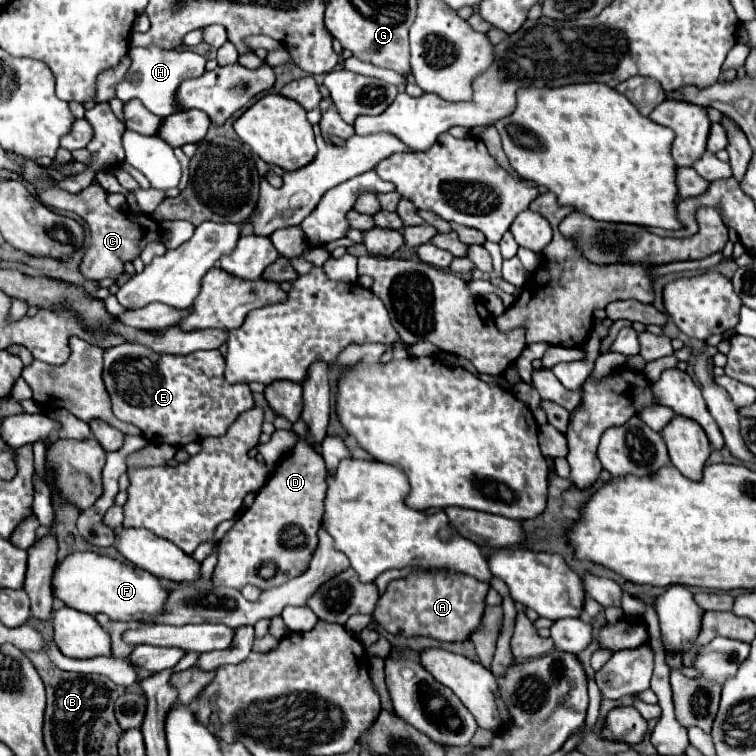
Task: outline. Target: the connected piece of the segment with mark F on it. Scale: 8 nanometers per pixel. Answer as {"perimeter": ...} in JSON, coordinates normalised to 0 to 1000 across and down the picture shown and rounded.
{"perimeter":[[[102,729],[78,742],[70,755],[67,776],[70,790],[75,790],[89,803],[104,806],[118,813],[139,811],[149,821],[171,824],[181,824],[210,813],[216,808],[216,795],[221,790],[221,782],[213,776],[210,766],[202,763],[197,755],[157,745],[123,729]]]}

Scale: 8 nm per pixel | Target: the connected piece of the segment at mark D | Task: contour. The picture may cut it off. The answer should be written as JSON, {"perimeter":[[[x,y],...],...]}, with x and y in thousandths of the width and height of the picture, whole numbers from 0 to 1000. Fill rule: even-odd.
{"perimeter":[[[398,581],[385,599],[369,610],[358,634],[343,647],[337,665],[319,679],[316,689],[290,716],[282,771],[287,776],[308,779],[319,779],[324,774],[358,779],[403,758],[419,724],[419,702],[425,697],[433,647],[430,634],[433,623],[427,604]],[[353,742],[366,745],[366,758],[358,766],[348,766],[343,761],[345,747]]]}

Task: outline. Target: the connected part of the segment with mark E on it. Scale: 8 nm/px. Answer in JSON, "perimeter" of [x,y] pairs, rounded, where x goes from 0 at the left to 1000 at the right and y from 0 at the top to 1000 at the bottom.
{"perimeter":[[[163,454],[139,464],[136,507],[147,525],[147,541],[160,557],[176,560],[189,570],[197,586],[224,586],[242,591],[269,578],[292,578],[303,562],[335,538],[332,515],[327,509],[306,509],[298,504],[298,475],[290,464],[258,464],[250,470],[216,470],[187,454]]]}

